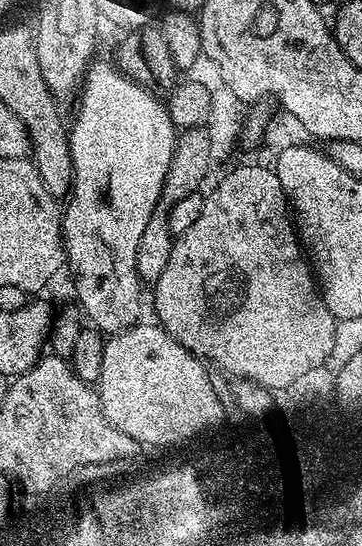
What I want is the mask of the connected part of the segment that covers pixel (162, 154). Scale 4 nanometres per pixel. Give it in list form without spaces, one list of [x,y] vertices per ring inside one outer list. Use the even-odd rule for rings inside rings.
[[[99,59],[88,64],[84,85],[80,88],[78,102],[75,104],[76,116],[70,119],[68,127],[72,189],[62,207],[62,230],[69,264],[86,258],[92,251],[92,263],[86,264],[76,275],[76,291],[80,294],[81,303],[79,306],[87,318],[88,315],[92,318],[91,326],[95,330],[113,336],[125,327],[133,326],[138,319],[136,306],[140,303],[142,290],[136,272],[138,241],[142,241],[142,232],[150,217],[157,214],[160,207],[160,194],[170,169],[170,161],[174,157],[178,128],[170,121],[167,106],[161,100],[159,103],[149,88],[128,79],[115,62],[108,60],[107,63],[106,60]]]

